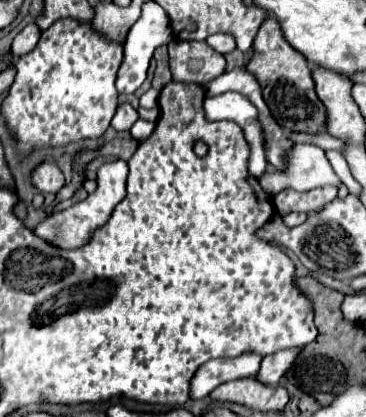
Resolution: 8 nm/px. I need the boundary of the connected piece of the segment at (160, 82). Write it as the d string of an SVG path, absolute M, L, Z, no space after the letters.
M162 45L158 49L158 65L156 65L156 75L154 75L152 87L160 91L170 81L172 81L172 75L170 75L170 69L168 69L168 51L166 51L166 45Z

